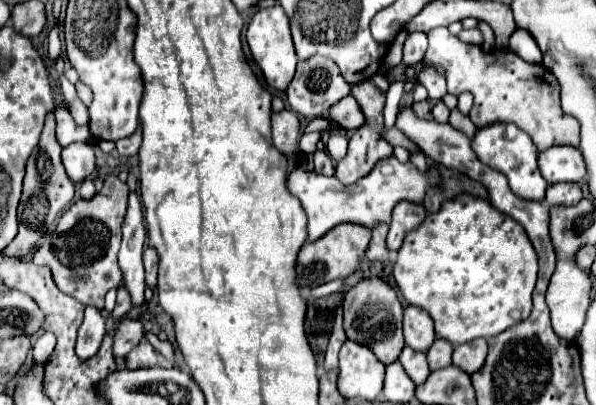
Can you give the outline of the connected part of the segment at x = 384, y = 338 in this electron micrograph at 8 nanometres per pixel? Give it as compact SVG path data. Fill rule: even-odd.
M369 277L361 279L357 285L353 285L343 299L345 309L345 321L343 329L347 333L347 339L361 343L369 347L381 363L393 363L401 349L405 347L403 333L401 333L401 321L403 321L403 307L401 301L391 285L387 285L381 277Z

